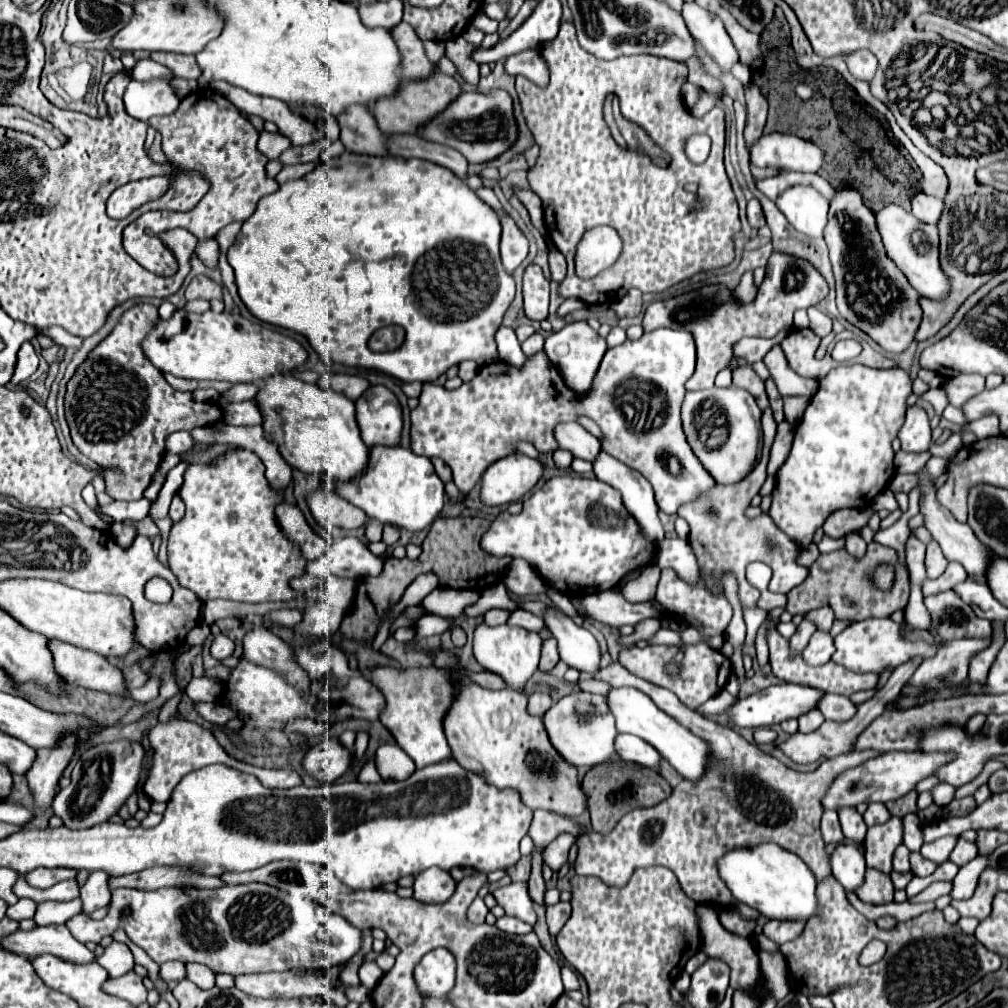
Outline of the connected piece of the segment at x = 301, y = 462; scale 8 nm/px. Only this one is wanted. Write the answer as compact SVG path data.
M277 374L261 384L261 390L255 396L255 400L263 410L269 438L279 444L281 456L287 460L291 468L297 468L305 474L327 474L337 482L349 482L359 474L363 474L363 470L367 468L369 448L361 440L361 432L355 416L355 402L347 400L343 394L337 394L333 390L323 390L317 384L301 382L291 374Z

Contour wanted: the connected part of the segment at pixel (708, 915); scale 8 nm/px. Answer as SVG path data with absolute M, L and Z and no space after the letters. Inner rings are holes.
M699 904L697 906L697 918L699 918L699 926L701 926L701 938L703 938L703 952L707 952L709 956L721 958L731 966L731 986L733 988L745 988L751 990L761 982L761 972L759 972L759 958L757 958L757 950L755 946L749 942L749 938L741 938L735 936L731 932L727 932L717 918L717 912L711 906Z

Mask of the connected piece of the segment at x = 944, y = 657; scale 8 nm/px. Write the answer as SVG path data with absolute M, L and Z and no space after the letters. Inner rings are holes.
M991 638L989 640L953 640L949 642L947 646L937 650L933 658L923 660L907 684L925 686L929 684L929 680L935 680L935 678L941 678L953 684L965 684L969 658L975 652L987 648L989 642Z

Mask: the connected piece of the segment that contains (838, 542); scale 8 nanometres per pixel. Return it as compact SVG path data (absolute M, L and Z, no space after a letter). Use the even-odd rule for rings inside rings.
M826 535L822 537L817 547L821 554L826 554L834 550L839 550L845 547L845 537L832 539Z

